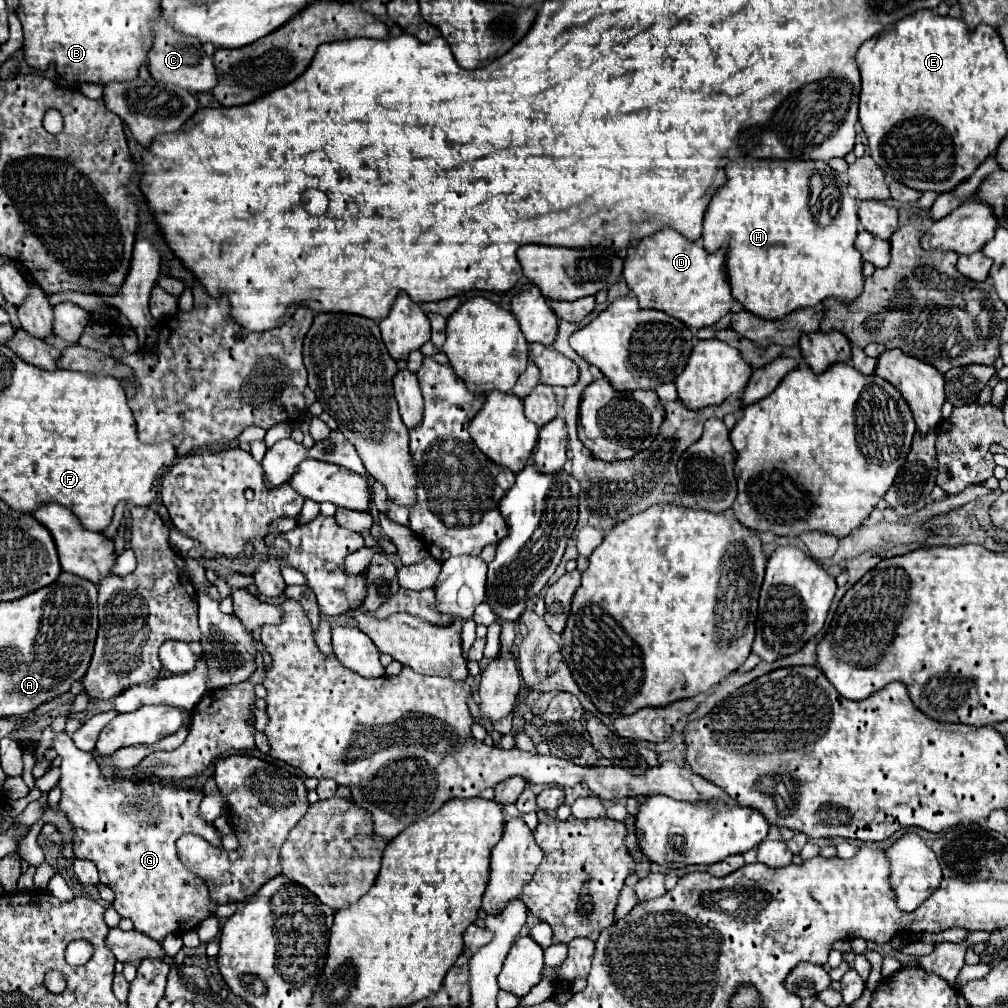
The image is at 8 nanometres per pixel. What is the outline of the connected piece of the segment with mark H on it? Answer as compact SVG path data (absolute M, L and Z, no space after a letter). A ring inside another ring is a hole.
M742 156L731 160L725 167L728 182L712 196L704 216L704 248L710 248L710 238L728 250L726 274L732 288L732 296L744 310L768 318L780 320L786 314L816 306L826 298L838 298L840 302L852 302L862 294L862 258L854 248L858 234L858 204L844 178L824 162L812 160L765 160ZM836 204L836 216L814 216L812 212L828 210Z

